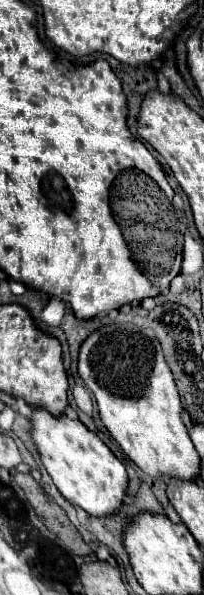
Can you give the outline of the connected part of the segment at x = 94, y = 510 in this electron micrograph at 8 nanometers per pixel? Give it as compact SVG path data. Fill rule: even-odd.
M33 407L31 439L41 455L41 463L45 465L49 477L67 501L97 517L115 513L125 497L127 471L95 433L87 431L87 427L79 419L69 419L67 415L55 417L41 407Z

